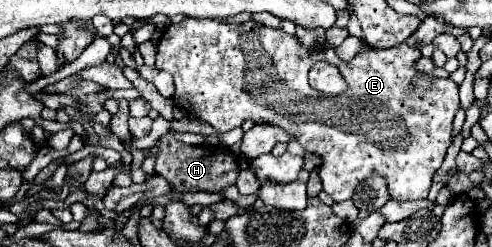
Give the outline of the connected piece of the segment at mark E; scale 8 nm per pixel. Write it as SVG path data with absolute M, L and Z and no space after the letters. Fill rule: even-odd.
M183 18L179 24L171 24L163 32L163 38L157 46L155 66L171 72L175 78L173 102L195 118L209 122L217 132L233 130L247 118L251 118L255 124L269 122L275 126L285 126L285 130L293 130L307 152L321 156L323 190L335 202L349 200L357 184L373 170L385 174L389 192L395 200L406 201L427 198L433 176L443 164L445 152L451 146L453 118L459 110L457 84L451 78L429 80L425 74L413 68L417 58L421 58L419 48L409 48L407 44L397 44L395 48L385 50L363 44L351 62L341 62L335 54L335 48L307 52L295 36L289 36L283 30L269 30L257 22L231 24L223 20ZM319 60L339 68L349 86L345 94L327 96L309 86L309 68Z

